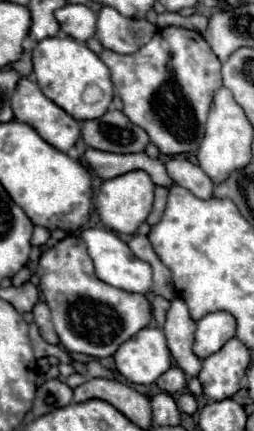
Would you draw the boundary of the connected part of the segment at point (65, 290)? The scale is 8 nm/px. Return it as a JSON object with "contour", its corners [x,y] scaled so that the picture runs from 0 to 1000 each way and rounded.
{"contour":[[[276,545],[173,582],[142,633],[157,638],[173,698],[205,722],[213,763],[268,819],[315,819],[370,833],[433,828],[488,791],[598,745],[598,717],[567,684],[441,666],[370,638],[339,568],[299,545]]]}

